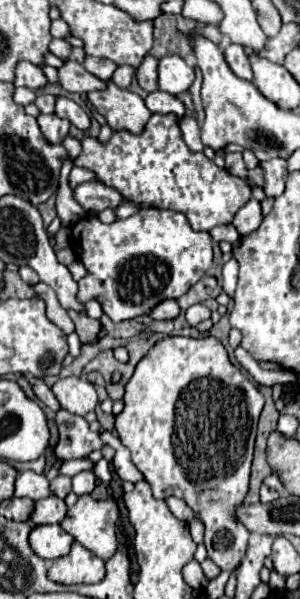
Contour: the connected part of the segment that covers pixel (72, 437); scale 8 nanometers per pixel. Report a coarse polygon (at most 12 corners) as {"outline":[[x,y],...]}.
{"outline":[[60,410],[58,460],[88,458],[102,450],[100,434],[82,416]]}

